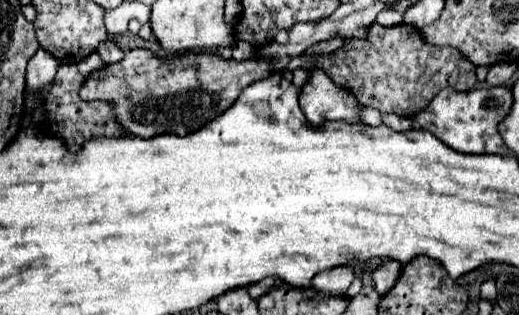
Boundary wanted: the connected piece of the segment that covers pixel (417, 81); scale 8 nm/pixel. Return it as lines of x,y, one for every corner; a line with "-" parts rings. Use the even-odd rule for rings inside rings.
373,23
367,27
365,39
345,39
339,51
329,55
291,57
285,71
295,71
297,67
323,67
335,83
349,85
361,105
379,109
383,115
395,113
401,117
411,117
425,109
443,87
453,87
457,91
471,91
477,87
477,67
471,65
471,61
467,61
459,49
429,45
421,31
407,23
393,27
381,27
379,23

